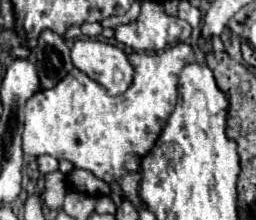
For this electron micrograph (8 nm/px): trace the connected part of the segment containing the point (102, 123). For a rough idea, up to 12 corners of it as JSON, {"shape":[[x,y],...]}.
{"shape":[[188,43],[130,53],[110,97],[72,69],[24,109],[22,149],[114,183],[178,101]]}

